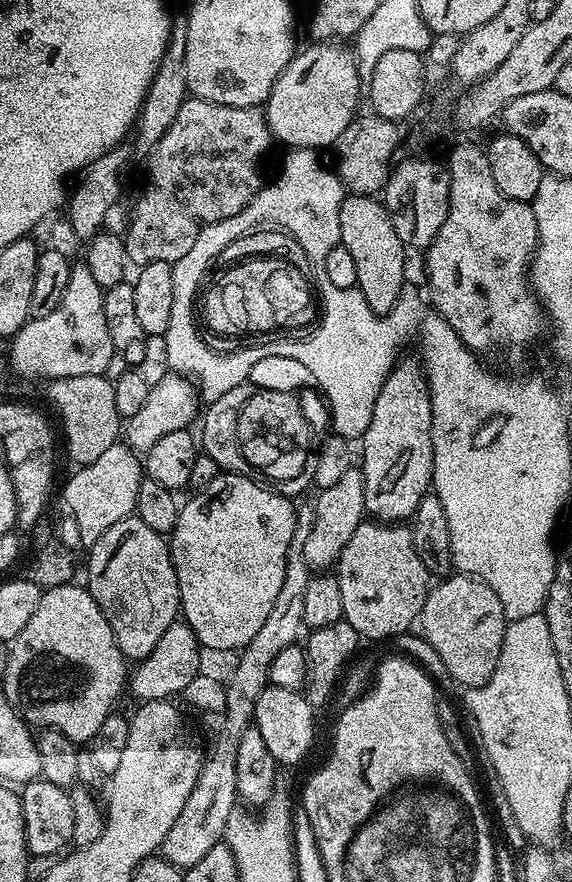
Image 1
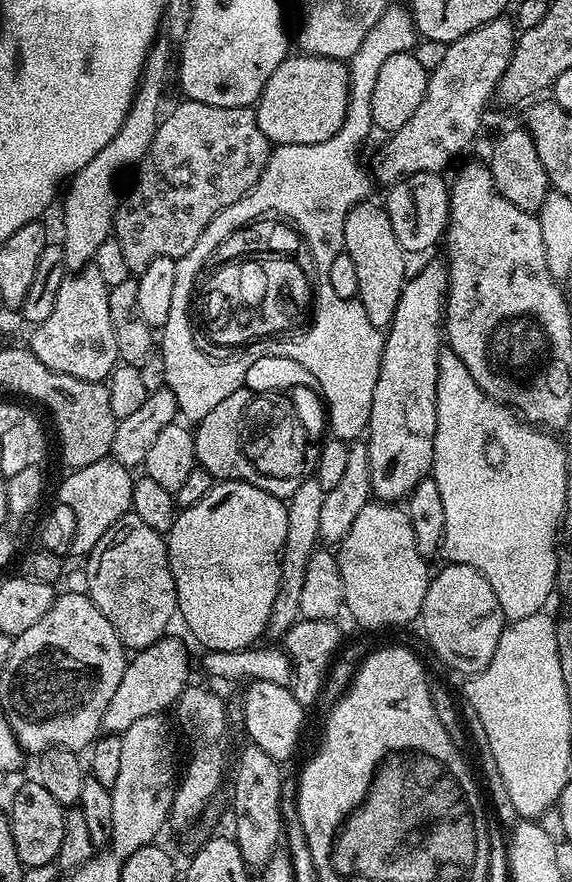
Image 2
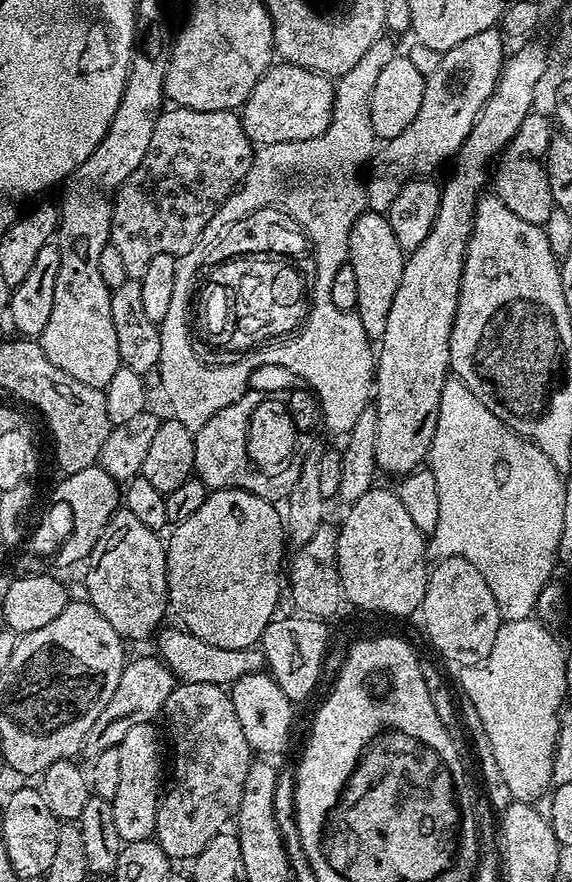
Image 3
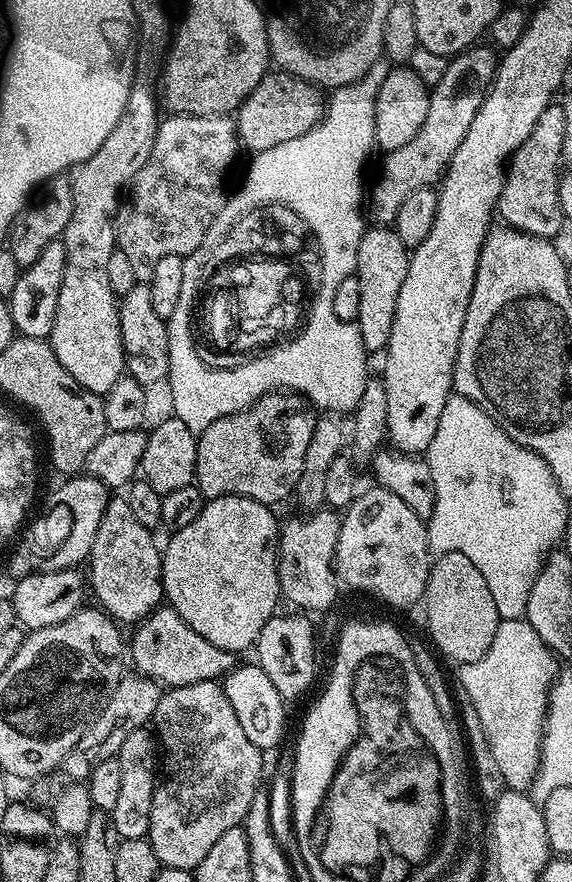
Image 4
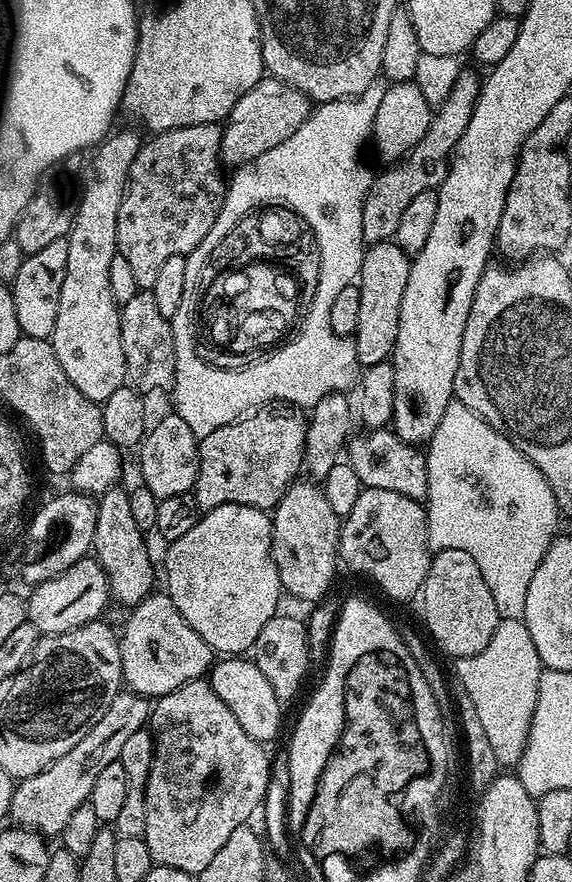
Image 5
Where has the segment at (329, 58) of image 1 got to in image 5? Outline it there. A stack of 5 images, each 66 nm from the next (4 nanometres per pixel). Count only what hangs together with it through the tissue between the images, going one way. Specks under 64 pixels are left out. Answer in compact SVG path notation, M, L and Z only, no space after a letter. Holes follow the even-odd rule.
M261 78L232 107L222 128L222 160L225 165L239 166L249 163L250 158L266 154L278 142L286 142L302 122L306 122L310 111L307 96L294 86L275 78Z

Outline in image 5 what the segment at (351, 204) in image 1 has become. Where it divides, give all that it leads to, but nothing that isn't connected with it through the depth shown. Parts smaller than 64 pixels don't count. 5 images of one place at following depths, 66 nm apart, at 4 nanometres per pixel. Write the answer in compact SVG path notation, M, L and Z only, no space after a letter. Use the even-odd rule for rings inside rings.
M392 240L367 245L360 267L358 287L362 303L358 310L358 326L354 333L354 356L367 366L388 360L398 338L398 316L402 310L402 296L406 294L406 282L410 278L412 260Z

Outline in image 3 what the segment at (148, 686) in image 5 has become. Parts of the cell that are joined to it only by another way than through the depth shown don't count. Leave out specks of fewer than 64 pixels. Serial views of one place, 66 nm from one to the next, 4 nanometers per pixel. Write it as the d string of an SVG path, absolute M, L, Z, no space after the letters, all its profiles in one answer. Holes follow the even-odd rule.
M183 627L159 629L160 652L159 659L171 670L177 681L189 684L190 682L206 682L231 686L238 682L238 678L246 678L246 674L265 671L264 653L259 647L253 646L242 650L222 650L222 646L210 646L210 642L202 642L193 632Z

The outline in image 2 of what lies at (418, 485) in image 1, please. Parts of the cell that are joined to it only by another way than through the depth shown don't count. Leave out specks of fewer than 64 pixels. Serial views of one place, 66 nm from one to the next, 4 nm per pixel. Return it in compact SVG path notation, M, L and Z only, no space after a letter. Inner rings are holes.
M443 263L428 264L416 277L409 279L405 283L402 294L398 298L398 310L394 310L392 323L386 329L384 338L384 353L380 359L380 373L378 382L374 386L372 395L372 409L368 419L367 446L370 464L370 482L372 483L371 495L380 502L400 502L407 497L408 493L418 486L418 482L429 479L432 471L432 459L434 458L434 434L436 433L436 391L438 390L438 362L442 351L442 329L446 319L446 301L448 298L448 270Z

